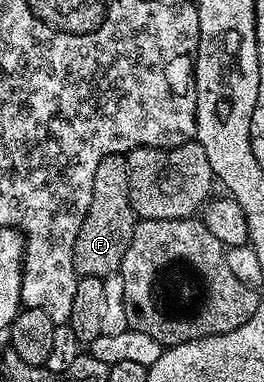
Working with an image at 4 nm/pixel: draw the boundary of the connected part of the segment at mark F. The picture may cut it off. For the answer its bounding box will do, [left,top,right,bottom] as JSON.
[74,155,137,277]

